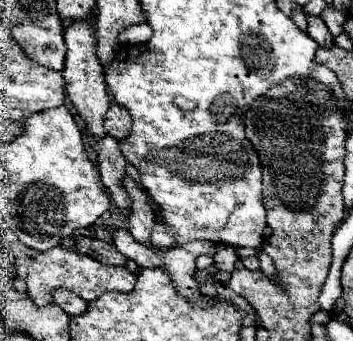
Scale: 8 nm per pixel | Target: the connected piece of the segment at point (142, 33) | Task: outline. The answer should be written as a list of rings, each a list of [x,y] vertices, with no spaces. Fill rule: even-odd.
[[[138,24],[138,26],[130,26],[120,34],[120,42],[122,44],[142,44],[148,42],[152,36],[152,28],[148,24]]]

